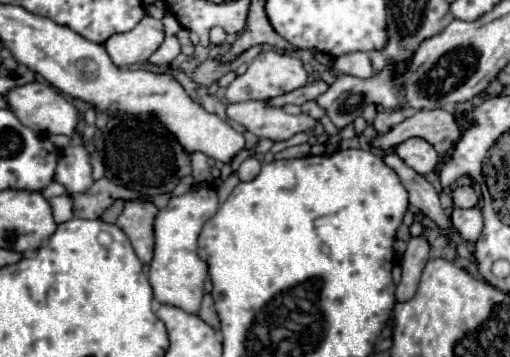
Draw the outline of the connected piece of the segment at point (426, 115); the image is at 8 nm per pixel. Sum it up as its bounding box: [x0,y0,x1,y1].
[374,108,460,156]

